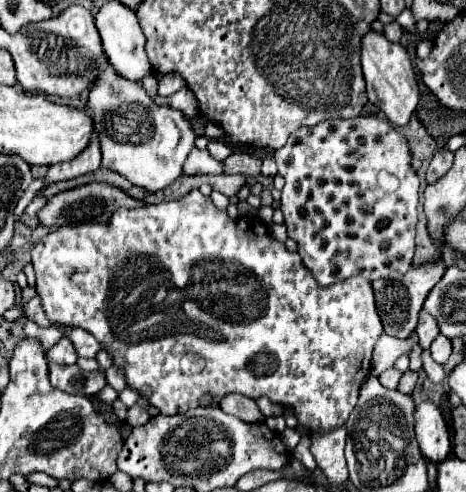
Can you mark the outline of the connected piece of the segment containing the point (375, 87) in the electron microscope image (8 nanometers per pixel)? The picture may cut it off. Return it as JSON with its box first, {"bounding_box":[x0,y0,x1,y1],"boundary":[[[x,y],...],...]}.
{"bounding_box":[360,31,420,127],"boundary":[[[368,31],[362,37],[360,53],[362,53],[360,63],[362,63],[362,71],[364,71],[364,79],[366,79],[368,101],[374,103],[390,119],[392,125],[396,125],[396,127],[408,125],[412,113],[416,111],[418,99],[420,99],[418,81],[416,81],[416,73],[410,63],[408,51],[400,43],[388,41],[382,33]]]}

